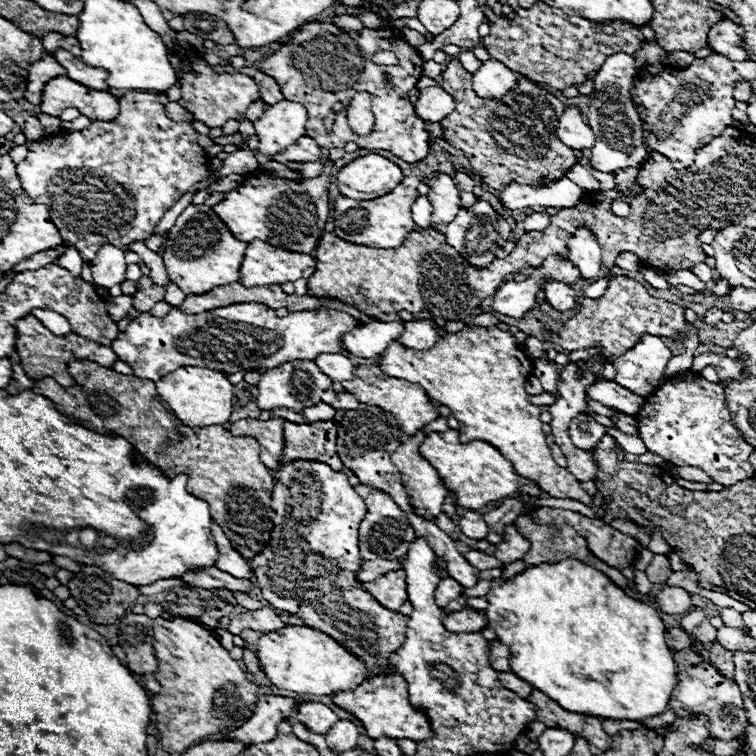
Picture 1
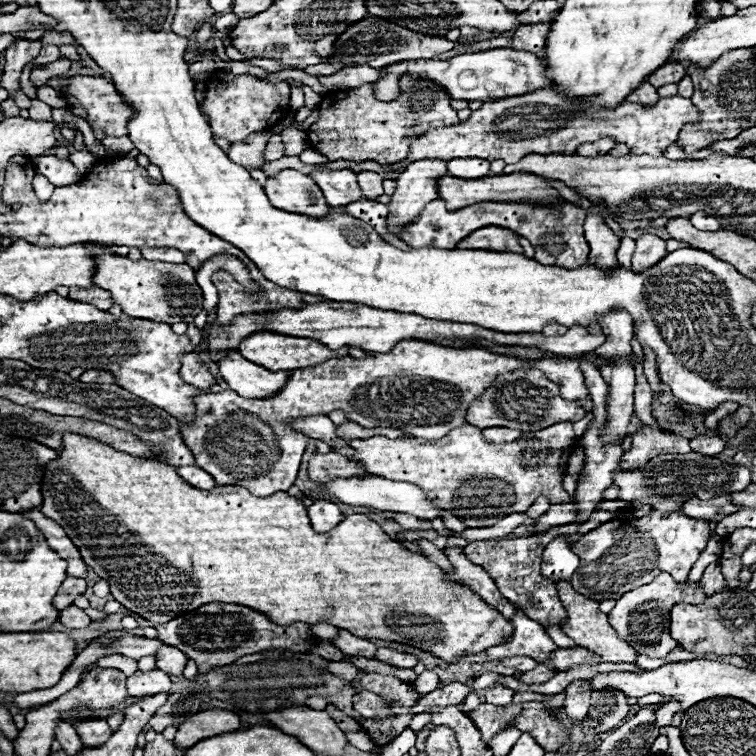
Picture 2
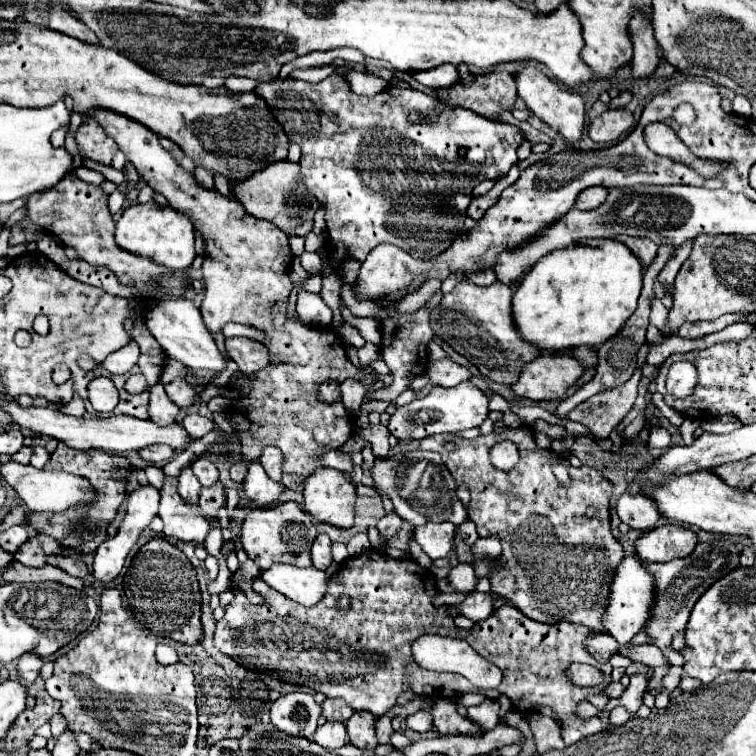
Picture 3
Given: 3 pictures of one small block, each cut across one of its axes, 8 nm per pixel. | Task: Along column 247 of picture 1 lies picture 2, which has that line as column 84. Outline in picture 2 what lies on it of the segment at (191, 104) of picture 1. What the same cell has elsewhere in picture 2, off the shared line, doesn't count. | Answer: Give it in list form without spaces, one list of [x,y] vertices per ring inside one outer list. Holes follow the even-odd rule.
[[[70,76],[66,90],[86,110],[86,120],[100,128],[104,136],[126,136],[126,122],[132,118],[132,108],[120,98],[114,84],[106,78]]]

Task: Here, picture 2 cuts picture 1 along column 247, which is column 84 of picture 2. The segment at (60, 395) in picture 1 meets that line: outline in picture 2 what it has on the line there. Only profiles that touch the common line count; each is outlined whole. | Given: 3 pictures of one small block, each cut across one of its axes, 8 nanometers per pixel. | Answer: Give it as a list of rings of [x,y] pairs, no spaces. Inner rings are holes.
[[[64,432],[62,444],[58,458],[46,464],[40,510],[74,538],[84,562],[110,582],[110,594],[150,622],[168,622],[212,600],[236,602],[262,610],[280,626],[288,622],[332,624],[360,638],[382,638],[428,650],[444,662],[502,644],[512,634],[512,624],[484,604],[476,592],[444,580],[444,572],[434,562],[390,540],[378,522],[362,514],[346,516],[330,532],[318,534],[312,530],[302,500],[288,492],[256,498],[242,486],[198,490],[184,482],[166,460],[130,456],[72,432]]]

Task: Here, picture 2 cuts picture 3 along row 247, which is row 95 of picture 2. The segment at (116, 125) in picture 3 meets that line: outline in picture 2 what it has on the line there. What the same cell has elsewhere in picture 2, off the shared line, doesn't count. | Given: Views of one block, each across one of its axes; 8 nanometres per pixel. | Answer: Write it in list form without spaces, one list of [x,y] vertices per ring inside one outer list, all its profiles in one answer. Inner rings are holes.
[[[228,74],[228,78],[218,76],[208,84],[206,98],[202,102],[202,112],[208,116],[212,134],[216,138],[224,138],[228,142],[242,142],[252,132],[260,132],[274,126],[286,114],[288,98],[290,98],[288,82],[270,84],[250,74],[240,76]]]

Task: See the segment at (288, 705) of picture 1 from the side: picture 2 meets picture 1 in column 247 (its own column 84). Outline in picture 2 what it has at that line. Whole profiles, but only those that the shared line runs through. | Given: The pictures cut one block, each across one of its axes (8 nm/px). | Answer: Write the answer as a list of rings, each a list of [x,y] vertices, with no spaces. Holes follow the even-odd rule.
[[[86,720],[76,724],[76,732],[82,738],[84,746],[102,746],[110,736],[112,730],[106,720]]]

